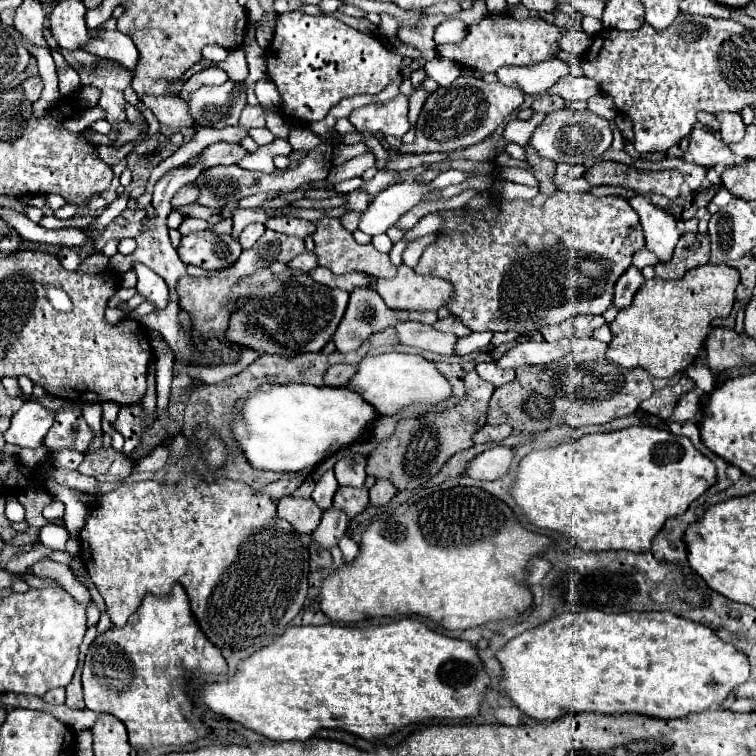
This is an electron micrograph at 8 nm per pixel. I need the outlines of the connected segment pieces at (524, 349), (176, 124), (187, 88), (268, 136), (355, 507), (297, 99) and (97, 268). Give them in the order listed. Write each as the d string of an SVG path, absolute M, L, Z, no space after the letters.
M525 340L519 342L515 348L511 348L507 354L503 354L497 360L497 366L503 368L517 368L517 366L545 366L549 362L555 362L563 358L569 352L571 344L569 340L559 340L555 344L549 342L535 342L535 340Z
M141 96L141 102L145 108L149 108L155 118L171 128L181 128L181 126L193 126L193 118L189 116L185 102L179 96Z
M213 67L200 71L185 82L179 96L184 100L189 100L193 90L197 90L202 84L221 85L228 80L226 72L220 68Z
M266 127L256 128L256 131L249 131L248 134L260 146L271 143L274 140L273 134Z
M341 486L335 492L335 500L333 500L333 506L345 510L349 518L355 518L359 512L363 512L367 508L367 504L369 504L369 490L365 486L361 486L361 488Z
M285 12L277 16L271 48L265 50L267 76L281 94L281 112L303 122L323 120L333 104L355 94L379 94L401 72L403 56L391 52L379 36L359 32L335 16L309 16L303 12Z
M101 252L88 256L79 266L81 272L103 272L105 268L107 268L107 258Z

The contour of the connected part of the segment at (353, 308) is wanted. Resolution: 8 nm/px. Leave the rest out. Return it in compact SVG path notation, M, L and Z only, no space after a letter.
M355 288L351 292L351 298L349 298L349 304L347 304L347 310L345 310L345 316L333 336L333 342L335 342L335 348L339 352L353 352L357 350L371 334L375 332L383 332L387 330L389 326L395 326L397 322L403 322L403 320L415 320L415 322L423 322L423 324L435 324L437 322L437 316L435 312L409 312L409 310L391 310L387 308L387 304L381 300L381 296L373 290L373 288Z

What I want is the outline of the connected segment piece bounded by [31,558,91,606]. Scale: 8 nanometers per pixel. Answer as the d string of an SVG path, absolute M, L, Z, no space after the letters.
M49 558L45 560L39 560L33 564L33 570L31 570L35 576L39 578L51 578L55 580L63 590L67 590L77 602L81 602L83 606L87 604L87 600L91 598L89 596L89 590L73 576L73 572L69 570L67 564L61 564L61 562L53 562Z

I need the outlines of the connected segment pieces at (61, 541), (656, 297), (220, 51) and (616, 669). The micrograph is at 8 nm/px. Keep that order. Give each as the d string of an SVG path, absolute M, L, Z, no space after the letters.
M47 524L47 526L43 526L43 530L39 532L39 538L41 538L41 544L47 546L47 548L67 552L65 544L67 544L67 540L69 540L69 532L67 532L65 526Z
M705 264L701 268L689 270L679 280L663 280L663 278L645 280L643 286L637 290L631 306L619 310L617 318L609 324L613 338L605 354L607 360L621 364L625 368L641 366L655 378L675 378L683 374L687 366L695 362L699 350L703 348L711 322L715 318L729 316L735 302L737 284L739 284L739 272L727 264Z
M205 46L201 54L203 54L203 58L209 58L209 60L215 60L215 62L221 62L221 60L227 58L229 50L225 50L225 48L221 48L221 46Z
M585 610L585 612L565 612L561 616L555 616L551 620L547 620L545 624L539 624L537 628L525 630L523 634L515 636L513 640L509 640L501 650L497 650L495 658L501 662L503 666L503 674L501 674L501 692L505 692L505 696L529 718L535 720L547 720L553 722L559 716L565 714L577 714L577 712L601 712L601 714L625 714L625 712L639 712L639 714L647 714L647 716L655 716L655 718L683 718L691 712L703 712L709 708L719 708L719 704L733 692L733 688L737 688L739 684L743 684L749 678L749 662L747 656L743 652L739 652L737 648L733 648L731 644L725 644L723 640L719 640L711 628L695 624L691 620L679 618L671 612L613 612L613 614L605 614L601 610Z

